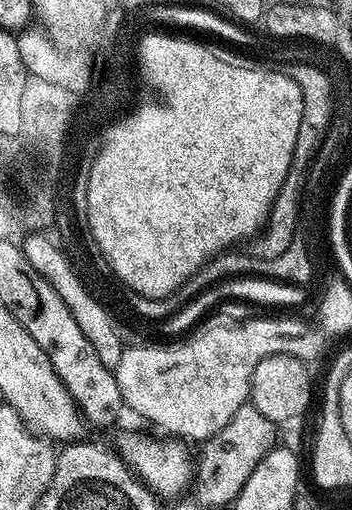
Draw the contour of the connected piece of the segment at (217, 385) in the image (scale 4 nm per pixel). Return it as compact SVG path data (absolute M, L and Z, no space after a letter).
M256 317L253 321L244 321L241 325L219 325L209 320L201 324L191 335L183 339L172 339L166 345L147 345L141 343L125 348L122 360L114 370L118 391L125 406L133 409L144 421L165 429L165 434L185 442L203 443L212 438L230 419L238 407L249 404L252 391L254 367L270 355L290 355L305 363L319 358L320 336L316 335L312 325L296 317Z

